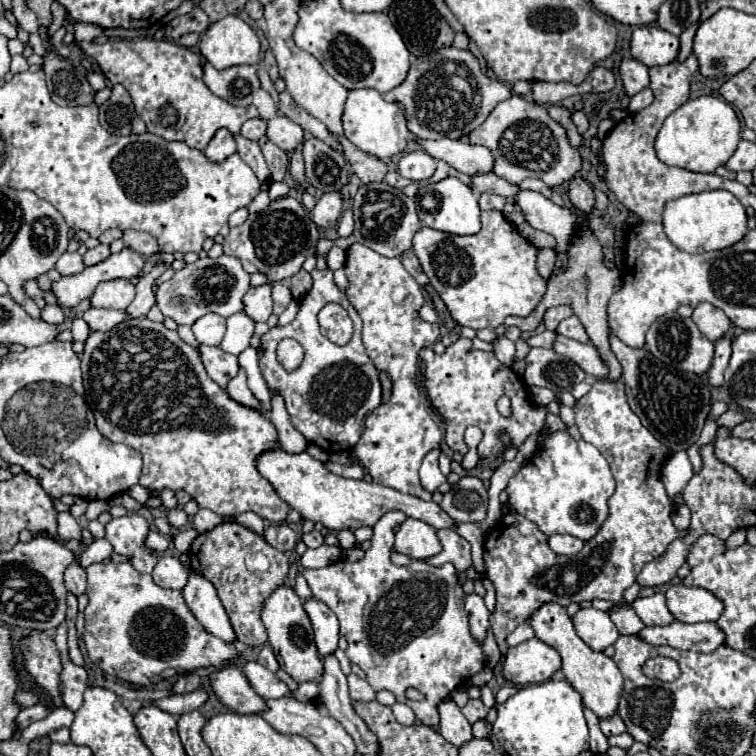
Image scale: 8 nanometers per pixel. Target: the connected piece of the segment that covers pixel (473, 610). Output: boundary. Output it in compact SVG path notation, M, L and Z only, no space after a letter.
M468 594L466 598L464 598L464 608L466 608L466 612L468 612L468 616L470 616L470 630L472 630L472 636L478 640L478 642L482 642L484 640L484 636L486 636L486 630L488 630L488 626L490 626L490 612L486 610L486 606L484 606L484 600L478 596L478 594Z

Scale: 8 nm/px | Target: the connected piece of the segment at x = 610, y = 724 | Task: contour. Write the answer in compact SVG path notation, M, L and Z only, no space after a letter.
M614 714L614 716L610 716L610 718L600 720L600 730L602 730L606 736L612 736L612 734L622 734L622 732L626 730L626 726L624 726L624 720L622 720L618 714Z

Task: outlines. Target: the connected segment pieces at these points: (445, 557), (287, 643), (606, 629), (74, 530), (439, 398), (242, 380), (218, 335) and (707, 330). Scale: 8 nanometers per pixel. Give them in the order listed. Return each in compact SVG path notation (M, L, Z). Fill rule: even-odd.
M450 528L438 530L438 538L440 538L444 550L442 550L440 554L428 558L426 562L430 562L432 566L442 566L444 562L452 562L452 564L458 568L458 578L460 578L460 582L464 582L464 580L466 580L464 570L472 564L468 540L464 540L462 536L458 536L458 534L452 532Z
M282 584L278 586L262 606L262 622L268 630L268 642L280 662L280 668L288 672L294 680L306 682L306 680L320 680L322 678L322 662L318 658L318 650L314 644L312 624L304 610L302 600L294 592L294 588Z
M582 608L574 616L574 626L578 636L592 648L592 650L604 650L606 646L616 642L616 626L610 620L608 612L596 610L596 608Z
M60 512L56 520L58 520L58 534L60 536L80 538L80 526L78 526L78 522L68 512Z
M458 338L458 342L450 344L444 354L436 354L432 348L424 348L420 352L424 362L424 386L428 390L430 402L446 420L446 444L450 450L466 454L468 446L464 442L464 430L468 426L478 426L484 432L482 442L478 444L480 458L488 458L504 450L500 440L502 434L508 434L518 448L530 434L538 432L546 420L546 410L540 406L528 404L526 386L520 378L504 364L496 360L492 352L482 352L472 348L472 340ZM500 396L508 396L512 402L512 416L504 418L496 410L496 402Z
M240 368L240 372L238 372L236 380L232 380L232 384L228 384L226 392L228 392L236 402L248 404L250 408L258 408L258 410L260 410L260 402L252 396L252 392L250 392L248 386L246 386L246 374L244 374L242 368Z
M216 314L202 316L200 320L196 320L196 324L192 324L196 340L206 346L218 346L224 338L224 328L226 328L226 318Z
M702 302L694 308L692 314L694 324L698 326L698 330L712 342L716 342L718 338L722 338L728 330L730 330L730 320L728 316L724 316L724 312L720 312L718 308L714 308L708 302Z

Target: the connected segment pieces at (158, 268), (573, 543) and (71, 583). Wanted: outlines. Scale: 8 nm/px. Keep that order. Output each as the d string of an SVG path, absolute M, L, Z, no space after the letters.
M156 264L154 270L150 274L146 274L144 278L140 278L140 282L136 284L136 298L134 302L126 308L126 312L132 316L132 318L140 318L140 316L146 316L148 310L156 304L156 296L154 296L154 280L166 270L166 264Z
M552 534L552 536L548 536L548 544L556 554L566 554L566 556L578 554L580 548L584 546L582 540L568 536L568 534Z
M76 556L76 560L68 566L68 570L64 572L64 580L66 580L66 588L80 596L86 592L86 570L80 566L80 558Z

